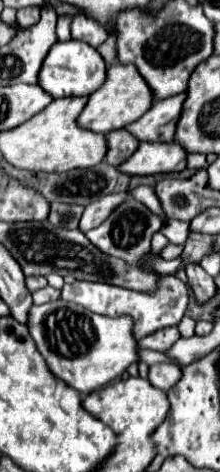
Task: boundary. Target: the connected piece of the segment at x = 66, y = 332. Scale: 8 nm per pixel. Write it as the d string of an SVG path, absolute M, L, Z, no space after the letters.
M63 299L33 305L29 311L29 333L45 357L53 375L63 379L79 393L91 393L121 377L131 363L139 363L139 341L133 333L131 317L103 317L77 303Z

